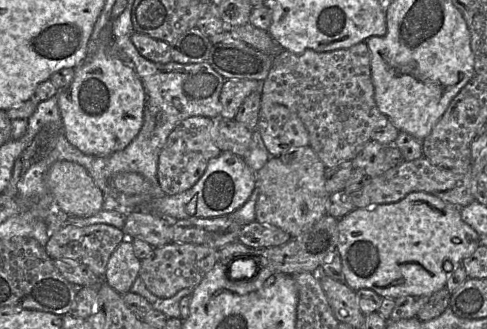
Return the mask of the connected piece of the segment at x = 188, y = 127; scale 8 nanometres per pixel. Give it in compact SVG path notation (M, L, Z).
M204 116L184 119L168 135L158 155L157 177L160 190L175 195L192 188L204 174L209 161L222 150L216 142L216 120Z

